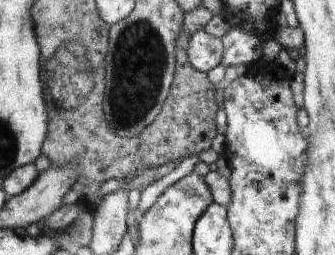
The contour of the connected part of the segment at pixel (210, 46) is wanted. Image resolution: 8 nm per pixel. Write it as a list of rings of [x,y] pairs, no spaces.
[[[201,29],[189,37],[187,58],[195,70],[207,73],[221,63],[222,57],[221,39],[211,36]]]

